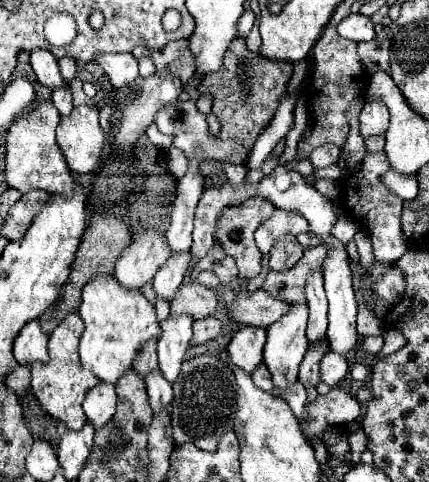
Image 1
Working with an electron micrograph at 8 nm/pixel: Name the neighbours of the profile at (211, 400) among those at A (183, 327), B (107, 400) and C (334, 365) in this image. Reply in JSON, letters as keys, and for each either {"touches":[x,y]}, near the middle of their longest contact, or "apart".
{"A":{"touches":[179,371]},"B":"apart","C":"apart"}

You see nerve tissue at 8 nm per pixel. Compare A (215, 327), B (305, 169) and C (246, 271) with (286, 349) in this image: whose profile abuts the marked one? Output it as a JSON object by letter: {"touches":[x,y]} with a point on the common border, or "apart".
{"A":"apart","B":"apart","C":"apart"}

